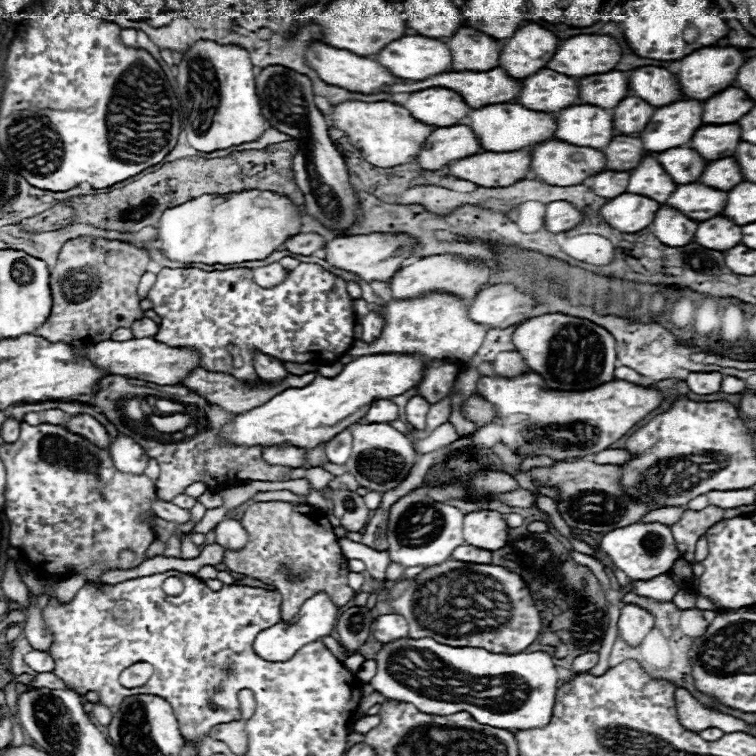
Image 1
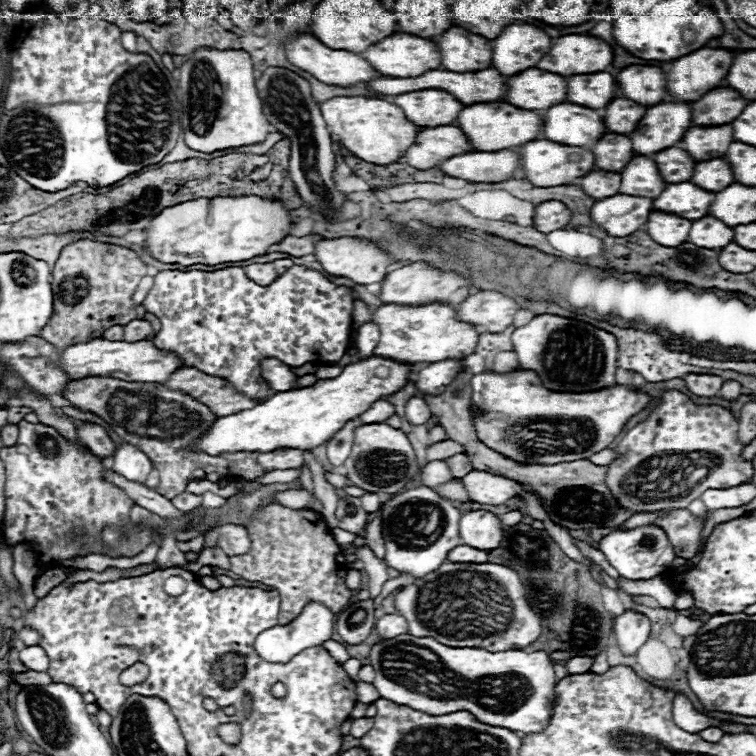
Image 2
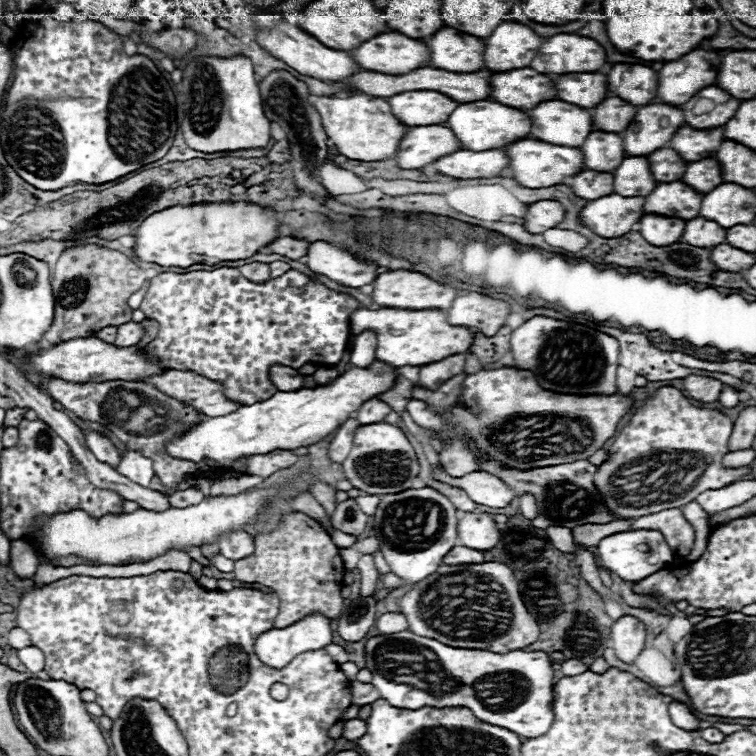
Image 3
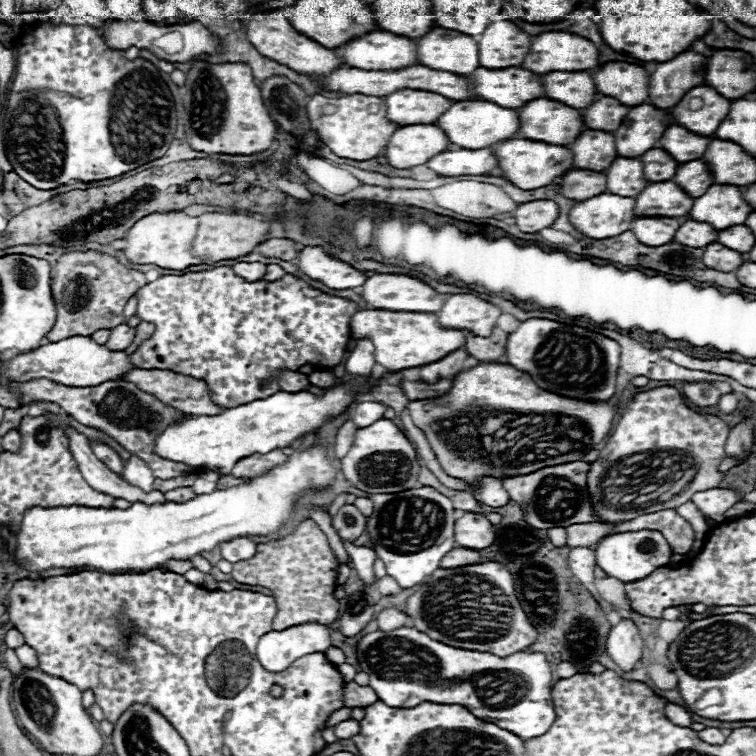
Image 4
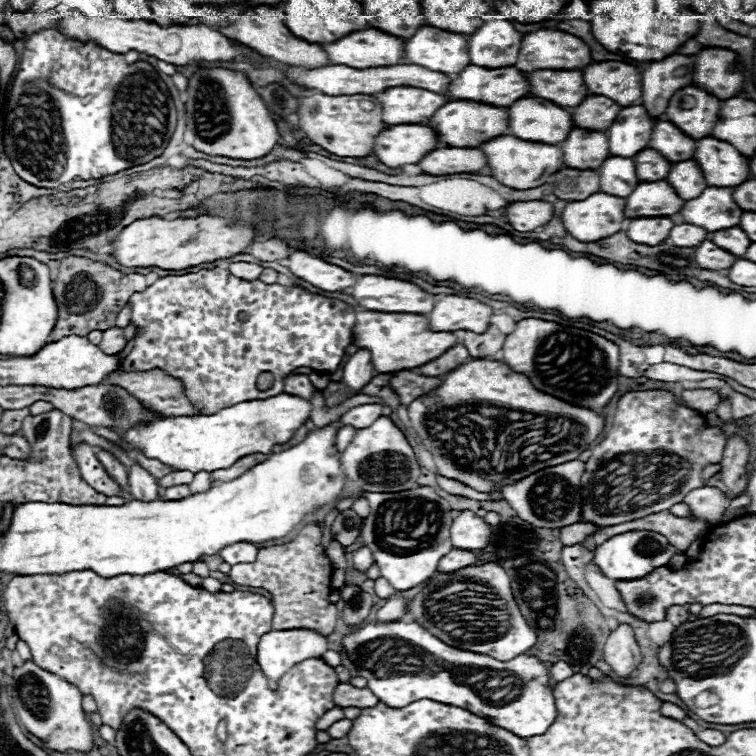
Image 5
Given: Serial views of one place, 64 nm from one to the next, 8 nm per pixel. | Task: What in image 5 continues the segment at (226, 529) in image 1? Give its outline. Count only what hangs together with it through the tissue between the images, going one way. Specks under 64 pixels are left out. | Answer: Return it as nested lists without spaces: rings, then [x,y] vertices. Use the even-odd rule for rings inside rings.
[[[242,542],[242,544],[230,544],[230,546],[222,548],[218,554],[224,558],[224,562],[234,566],[234,564],[242,564],[242,562],[254,562],[256,552],[258,552],[258,548],[254,544]]]

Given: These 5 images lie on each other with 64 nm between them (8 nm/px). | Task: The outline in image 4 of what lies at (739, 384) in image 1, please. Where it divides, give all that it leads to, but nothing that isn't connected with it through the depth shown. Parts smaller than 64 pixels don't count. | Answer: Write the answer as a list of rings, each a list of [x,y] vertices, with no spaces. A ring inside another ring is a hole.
[[[730,392],[730,394],[722,394],[720,400],[718,400],[718,408],[720,408],[724,414],[730,414],[730,410],[734,410],[736,404],[738,404],[738,400],[736,400],[734,392]]]

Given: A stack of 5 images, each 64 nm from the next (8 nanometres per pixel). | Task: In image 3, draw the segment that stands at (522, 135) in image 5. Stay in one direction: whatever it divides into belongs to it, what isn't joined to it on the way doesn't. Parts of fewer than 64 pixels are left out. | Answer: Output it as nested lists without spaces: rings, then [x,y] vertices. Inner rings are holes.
[[[562,100],[544,102],[528,110],[532,120],[530,138],[544,140],[558,146],[578,148],[584,144],[590,132],[594,132],[592,114],[586,108]]]

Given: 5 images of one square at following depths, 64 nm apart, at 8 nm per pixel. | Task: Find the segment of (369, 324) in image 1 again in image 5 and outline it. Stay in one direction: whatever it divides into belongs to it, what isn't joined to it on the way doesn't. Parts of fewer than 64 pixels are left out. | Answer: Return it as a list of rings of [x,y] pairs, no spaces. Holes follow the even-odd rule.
[[[360,348],[344,364],[344,378],[342,378],[342,382],[348,386],[350,392],[360,392],[360,388],[366,386],[372,380],[372,376],[374,376],[374,366],[372,366],[370,350]]]

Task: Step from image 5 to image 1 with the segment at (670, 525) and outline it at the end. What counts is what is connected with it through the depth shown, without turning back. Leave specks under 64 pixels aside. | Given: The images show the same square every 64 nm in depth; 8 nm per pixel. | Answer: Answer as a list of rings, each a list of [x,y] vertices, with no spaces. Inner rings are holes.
[[[688,510],[678,524],[670,526],[670,530],[674,534],[674,540],[678,544],[680,556],[688,562],[694,560],[694,548],[696,548],[698,538],[704,536],[706,530],[712,528],[714,524],[718,524],[722,518],[724,516],[698,516],[698,512]]]

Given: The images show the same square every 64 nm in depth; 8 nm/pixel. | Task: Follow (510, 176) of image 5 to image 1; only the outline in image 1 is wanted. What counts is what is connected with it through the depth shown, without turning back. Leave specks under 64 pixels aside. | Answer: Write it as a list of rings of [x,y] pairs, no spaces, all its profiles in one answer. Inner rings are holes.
[[[548,140],[548,142],[534,146],[530,152],[532,152],[530,170],[538,176],[538,180],[546,184],[558,184],[558,186],[582,184],[590,176],[596,176],[598,172],[606,170],[606,156],[600,150],[588,148],[588,146],[574,146],[574,144],[560,142],[560,140]]]

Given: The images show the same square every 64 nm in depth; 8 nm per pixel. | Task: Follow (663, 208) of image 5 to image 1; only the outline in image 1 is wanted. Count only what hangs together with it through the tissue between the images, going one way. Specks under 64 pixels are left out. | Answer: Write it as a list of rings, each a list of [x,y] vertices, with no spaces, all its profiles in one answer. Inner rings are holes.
[[[700,182],[680,184],[666,204],[680,210],[688,218],[702,222],[722,212],[722,208],[726,206],[726,192]]]

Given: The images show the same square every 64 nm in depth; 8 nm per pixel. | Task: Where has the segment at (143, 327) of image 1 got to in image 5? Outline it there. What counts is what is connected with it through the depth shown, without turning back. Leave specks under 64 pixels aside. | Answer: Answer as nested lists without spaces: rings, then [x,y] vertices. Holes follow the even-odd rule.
[[[108,328],[104,330],[104,338],[98,344],[98,348],[102,348],[102,352],[110,352],[110,354],[118,354],[122,352],[122,348],[126,346],[126,338],[124,338],[124,328]]]

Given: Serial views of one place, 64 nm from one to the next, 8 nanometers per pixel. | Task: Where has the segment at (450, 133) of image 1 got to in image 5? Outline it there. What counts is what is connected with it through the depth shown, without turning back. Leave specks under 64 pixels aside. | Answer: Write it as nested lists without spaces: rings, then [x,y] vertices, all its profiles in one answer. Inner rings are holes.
[[[396,124],[376,138],[374,154],[382,164],[400,168],[404,164],[418,164],[426,152],[440,146],[442,142],[434,128],[426,124]]]

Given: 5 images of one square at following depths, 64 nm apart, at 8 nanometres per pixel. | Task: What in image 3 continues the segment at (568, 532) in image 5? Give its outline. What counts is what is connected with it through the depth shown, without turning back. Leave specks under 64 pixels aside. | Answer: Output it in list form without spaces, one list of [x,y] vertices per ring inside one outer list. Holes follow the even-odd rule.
[[[632,518],[628,520],[616,520],[616,522],[610,522],[610,524],[584,524],[582,528],[574,528],[572,534],[574,534],[574,540],[576,544],[582,544],[582,546],[596,546],[602,538],[610,536],[610,534],[616,534],[616,532],[626,532],[630,526],[632,526]]]

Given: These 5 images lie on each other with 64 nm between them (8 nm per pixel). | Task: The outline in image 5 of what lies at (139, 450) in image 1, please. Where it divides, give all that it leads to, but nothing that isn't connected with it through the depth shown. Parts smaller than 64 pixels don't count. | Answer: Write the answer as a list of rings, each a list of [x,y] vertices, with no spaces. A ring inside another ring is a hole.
[[[140,464],[130,466],[130,470],[128,470],[128,488],[130,488],[134,498],[146,500],[146,502],[156,500],[156,496],[160,494],[158,480],[154,476],[150,476],[150,472],[146,472]]]

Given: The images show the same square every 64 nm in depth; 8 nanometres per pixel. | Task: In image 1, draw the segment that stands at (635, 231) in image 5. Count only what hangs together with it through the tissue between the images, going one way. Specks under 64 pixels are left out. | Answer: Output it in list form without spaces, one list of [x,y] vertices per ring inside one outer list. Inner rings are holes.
[[[660,208],[652,222],[652,232],[666,246],[678,248],[690,244],[698,230],[698,222],[682,216],[682,212],[674,212],[674,208]]]

